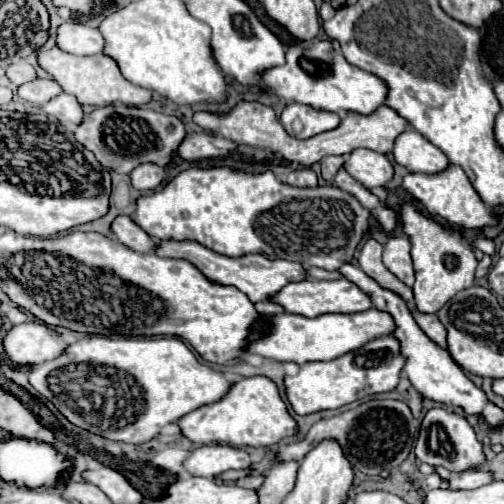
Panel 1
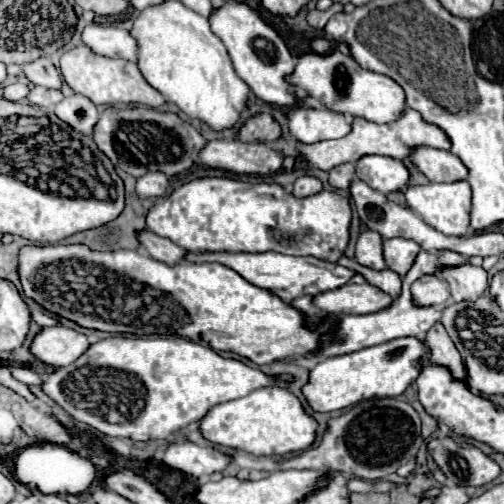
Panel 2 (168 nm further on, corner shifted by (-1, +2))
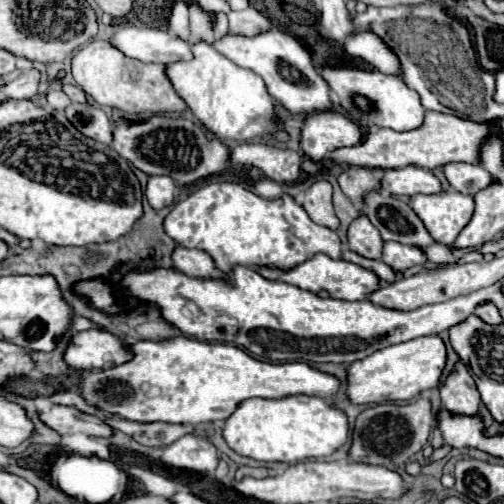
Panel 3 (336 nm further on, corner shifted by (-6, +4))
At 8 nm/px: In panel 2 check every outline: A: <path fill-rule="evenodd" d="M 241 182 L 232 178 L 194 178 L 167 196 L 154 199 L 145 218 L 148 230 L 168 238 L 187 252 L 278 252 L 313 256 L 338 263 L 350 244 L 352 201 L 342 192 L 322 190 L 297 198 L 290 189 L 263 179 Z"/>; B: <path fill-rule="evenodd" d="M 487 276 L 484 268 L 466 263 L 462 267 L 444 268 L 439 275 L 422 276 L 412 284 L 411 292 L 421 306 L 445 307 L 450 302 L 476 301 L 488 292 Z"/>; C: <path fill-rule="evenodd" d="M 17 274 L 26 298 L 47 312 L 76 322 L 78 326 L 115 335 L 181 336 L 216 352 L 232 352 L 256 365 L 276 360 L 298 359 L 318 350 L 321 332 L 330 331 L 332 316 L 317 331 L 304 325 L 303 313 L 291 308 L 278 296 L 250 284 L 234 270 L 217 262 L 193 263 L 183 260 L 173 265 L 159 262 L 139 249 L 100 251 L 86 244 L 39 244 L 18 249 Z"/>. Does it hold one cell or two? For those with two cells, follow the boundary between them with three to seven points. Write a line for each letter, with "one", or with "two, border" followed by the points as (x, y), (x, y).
A: one
B: two, border (438, 275), (447, 284), (450, 301)
C: one

